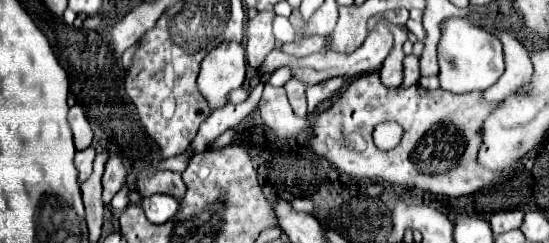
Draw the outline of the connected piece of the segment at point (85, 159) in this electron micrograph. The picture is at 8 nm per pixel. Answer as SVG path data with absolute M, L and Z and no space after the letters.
M88 147L84 151L76 151L76 169L78 169L78 181L86 181L92 173L92 161L94 161L94 149Z

